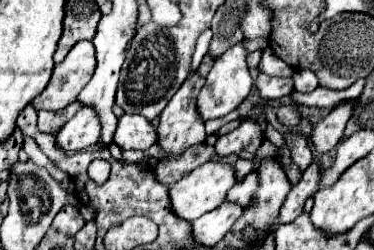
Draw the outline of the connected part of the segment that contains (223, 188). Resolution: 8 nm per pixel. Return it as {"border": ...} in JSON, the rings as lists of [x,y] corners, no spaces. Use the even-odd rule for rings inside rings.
{"border":[[[205,163],[197,169],[193,169],[189,175],[185,175],[181,181],[177,181],[175,185],[169,187],[169,201],[171,201],[171,209],[173,213],[177,213],[177,217],[185,219],[185,221],[195,221],[197,217],[201,217],[203,213],[213,211],[217,205],[221,205],[225,201],[225,193],[235,185],[235,171],[229,163]]]}

